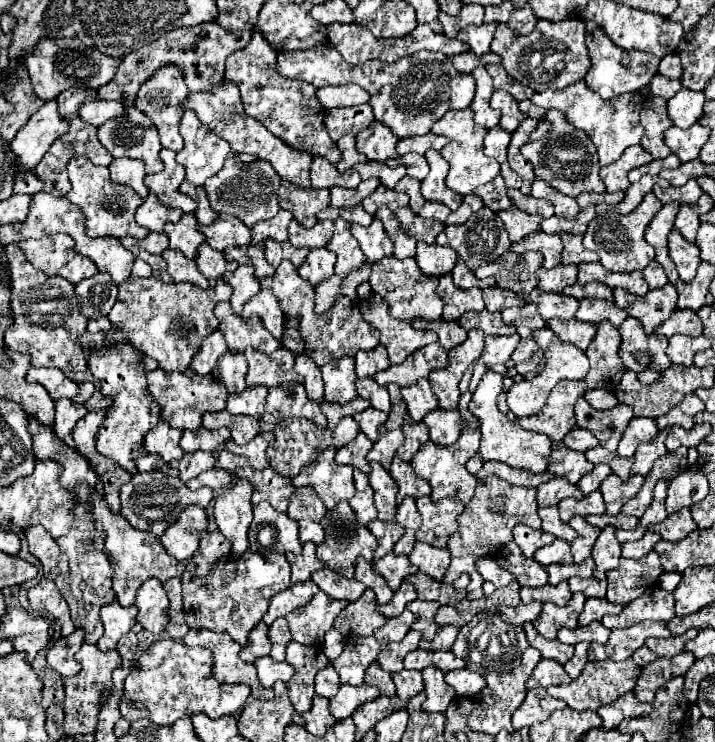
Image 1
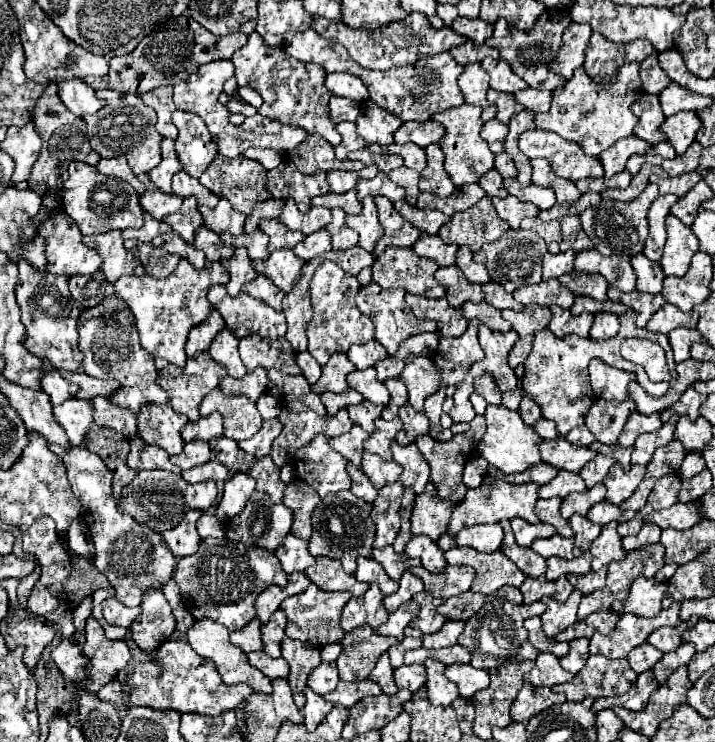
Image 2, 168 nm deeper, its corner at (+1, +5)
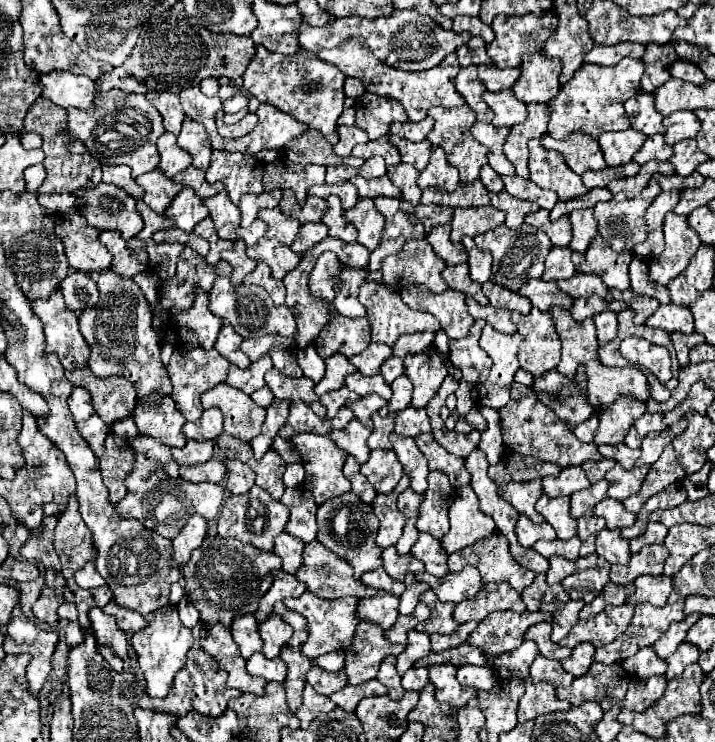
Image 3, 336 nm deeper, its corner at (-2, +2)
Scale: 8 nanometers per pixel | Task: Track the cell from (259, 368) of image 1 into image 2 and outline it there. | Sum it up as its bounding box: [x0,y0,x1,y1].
[240,335,300,375]

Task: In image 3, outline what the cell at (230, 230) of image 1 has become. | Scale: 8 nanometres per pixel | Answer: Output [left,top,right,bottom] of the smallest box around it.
[205,190,241,228]

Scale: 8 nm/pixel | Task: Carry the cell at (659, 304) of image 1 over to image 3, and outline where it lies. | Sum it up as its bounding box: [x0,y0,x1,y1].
[609,290,659,326]

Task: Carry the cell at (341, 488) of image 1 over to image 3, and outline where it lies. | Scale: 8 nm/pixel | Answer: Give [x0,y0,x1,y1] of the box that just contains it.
[291,432,351,504]

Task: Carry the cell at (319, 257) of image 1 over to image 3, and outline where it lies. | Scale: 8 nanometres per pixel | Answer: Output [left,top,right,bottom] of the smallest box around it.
[291,224,327,256]

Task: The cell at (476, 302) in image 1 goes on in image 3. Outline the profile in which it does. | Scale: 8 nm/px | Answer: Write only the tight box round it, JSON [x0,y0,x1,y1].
[443,264,487,304]

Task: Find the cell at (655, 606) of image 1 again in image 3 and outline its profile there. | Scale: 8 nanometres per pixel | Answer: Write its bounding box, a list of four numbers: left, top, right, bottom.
[627,576,671,606]

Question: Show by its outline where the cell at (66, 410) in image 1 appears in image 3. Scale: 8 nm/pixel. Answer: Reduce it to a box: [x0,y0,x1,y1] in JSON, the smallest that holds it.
[77,414,109,456]

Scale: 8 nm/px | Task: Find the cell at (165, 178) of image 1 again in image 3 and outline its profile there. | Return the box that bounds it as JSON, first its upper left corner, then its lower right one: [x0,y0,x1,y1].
[157,132,191,178]

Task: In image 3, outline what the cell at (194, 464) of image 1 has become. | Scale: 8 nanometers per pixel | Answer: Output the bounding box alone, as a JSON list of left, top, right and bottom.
[171,440,215,466]

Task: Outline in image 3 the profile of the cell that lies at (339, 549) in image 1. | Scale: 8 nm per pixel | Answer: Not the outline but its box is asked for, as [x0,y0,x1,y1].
[317,492,381,578]

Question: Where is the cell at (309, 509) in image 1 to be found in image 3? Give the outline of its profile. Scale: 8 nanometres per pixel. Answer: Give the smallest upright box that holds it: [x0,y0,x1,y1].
[281,486,317,542]

